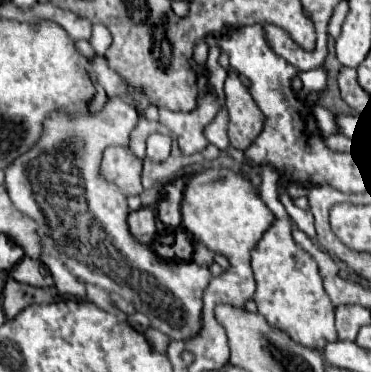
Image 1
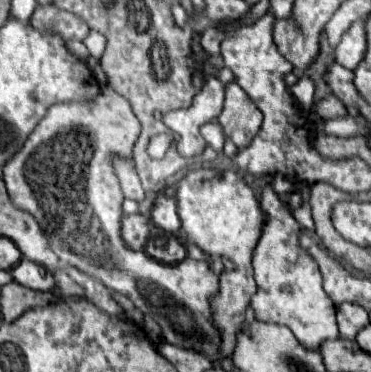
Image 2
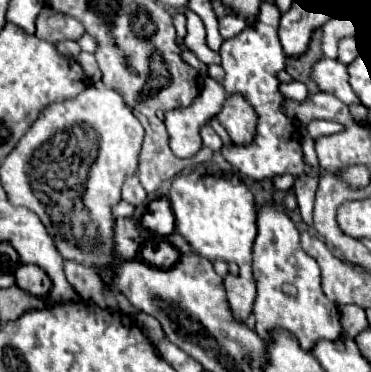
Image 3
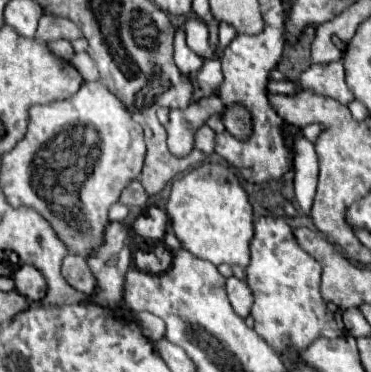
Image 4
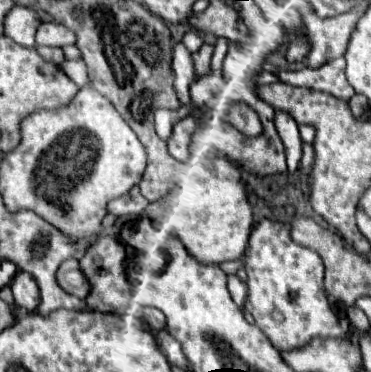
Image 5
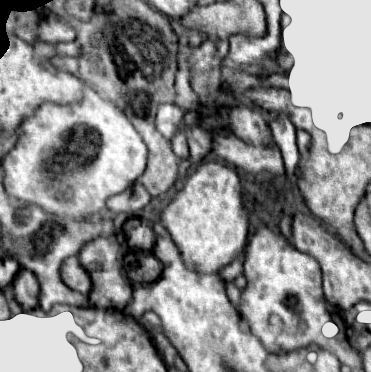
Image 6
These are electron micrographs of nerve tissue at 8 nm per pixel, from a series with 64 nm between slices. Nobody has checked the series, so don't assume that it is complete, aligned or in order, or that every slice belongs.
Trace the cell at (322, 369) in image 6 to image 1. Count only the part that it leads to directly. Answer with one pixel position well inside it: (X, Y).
(348, 356)

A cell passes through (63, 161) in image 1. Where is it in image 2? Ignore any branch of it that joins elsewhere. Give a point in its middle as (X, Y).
(64, 175)

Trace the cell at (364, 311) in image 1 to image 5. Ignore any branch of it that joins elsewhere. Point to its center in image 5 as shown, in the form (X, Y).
(360, 322)

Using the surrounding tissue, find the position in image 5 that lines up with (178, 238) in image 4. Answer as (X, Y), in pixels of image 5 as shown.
(179, 233)

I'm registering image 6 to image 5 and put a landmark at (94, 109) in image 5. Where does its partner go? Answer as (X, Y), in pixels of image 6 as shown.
(96, 104)

